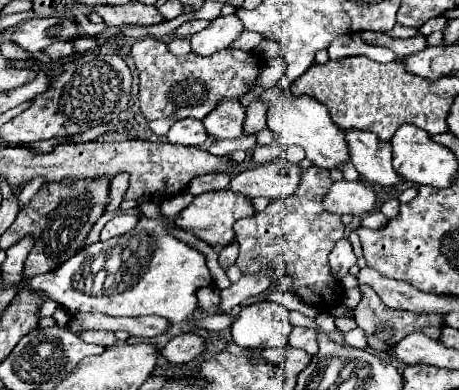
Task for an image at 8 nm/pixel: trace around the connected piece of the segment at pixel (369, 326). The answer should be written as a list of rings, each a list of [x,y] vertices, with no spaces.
[[[365,286],[365,288],[363,288],[363,298],[361,298],[359,306],[355,308],[355,322],[357,322],[359,328],[365,330],[369,346],[375,348],[377,352],[385,352],[385,350],[389,350],[391,346],[395,346],[403,336],[407,336],[409,332],[415,332],[415,330],[427,334],[429,338],[433,338],[433,336],[439,338],[443,316],[441,316],[441,314],[409,314],[409,312],[405,312],[405,310],[385,308],[385,304],[381,302],[381,298],[375,294],[375,290],[369,290],[369,286]]]

